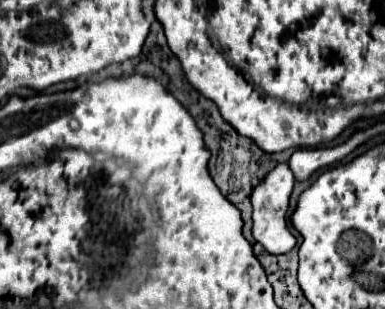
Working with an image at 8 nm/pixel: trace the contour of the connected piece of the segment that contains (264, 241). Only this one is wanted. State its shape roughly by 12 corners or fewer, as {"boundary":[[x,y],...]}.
{"boundary":[[277,165],[253,191],[253,237],[273,255],[297,243],[287,223],[295,179]]}

